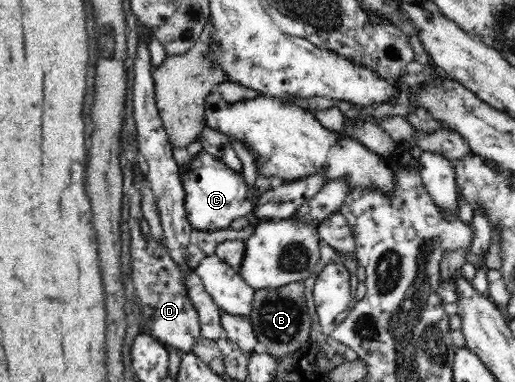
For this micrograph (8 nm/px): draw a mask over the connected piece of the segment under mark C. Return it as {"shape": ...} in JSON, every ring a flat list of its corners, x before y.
{"shape":[[205,151,196,154,186,169,187,172,180,175,185,189,188,221,194,230,215,232,229,229,233,220,253,213,257,194,249,189,242,172,234,171]]}

